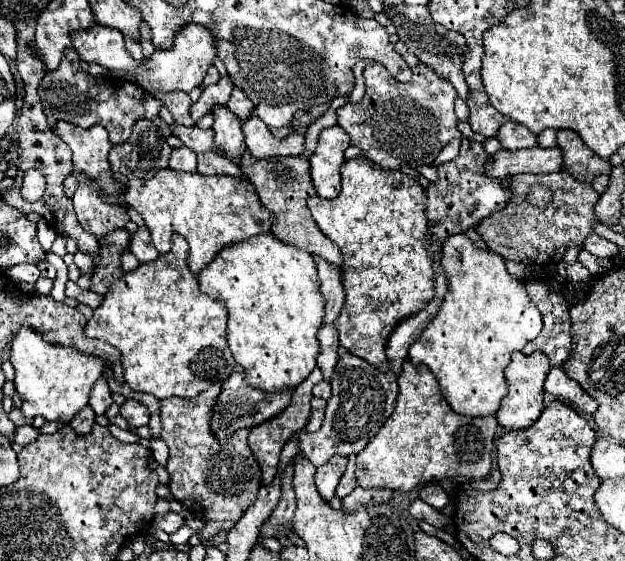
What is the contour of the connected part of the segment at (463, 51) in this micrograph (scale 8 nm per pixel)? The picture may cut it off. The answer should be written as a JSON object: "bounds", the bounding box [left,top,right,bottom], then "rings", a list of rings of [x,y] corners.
{"bounds":[385,5,467,99],"rings":[[[395,5],[393,9],[387,7],[385,9],[387,17],[393,21],[399,39],[407,45],[409,53],[417,55],[419,61],[423,61],[427,67],[431,67],[439,77],[451,81],[451,85],[455,87],[457,95],[461,99],[467,99],[467,85],[465,85],[465,77],[461,71],[461,63],[463,57],[467,55],[467,41],[461,33],[457,31],[449,31],[441,25],[437,25],[435,21],[431,21],[429,13],[425,7],[407,7],[407,5]]]}

